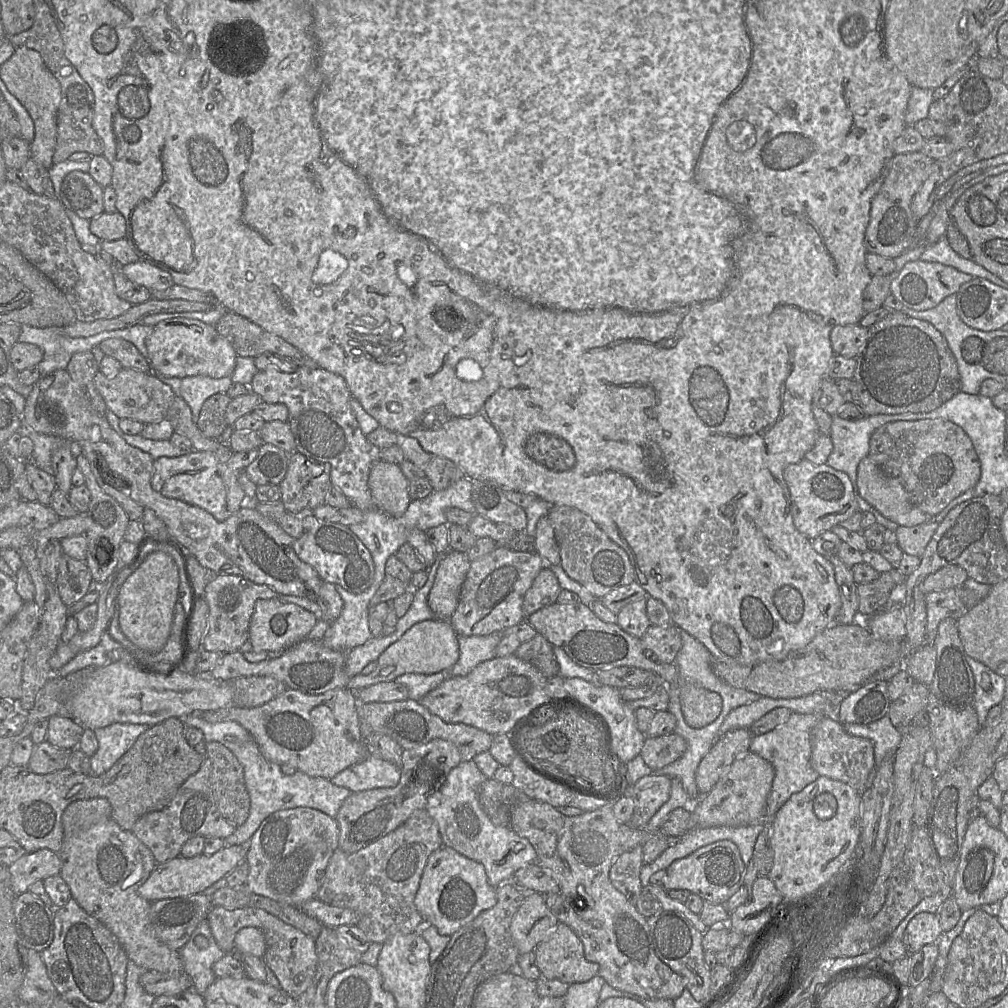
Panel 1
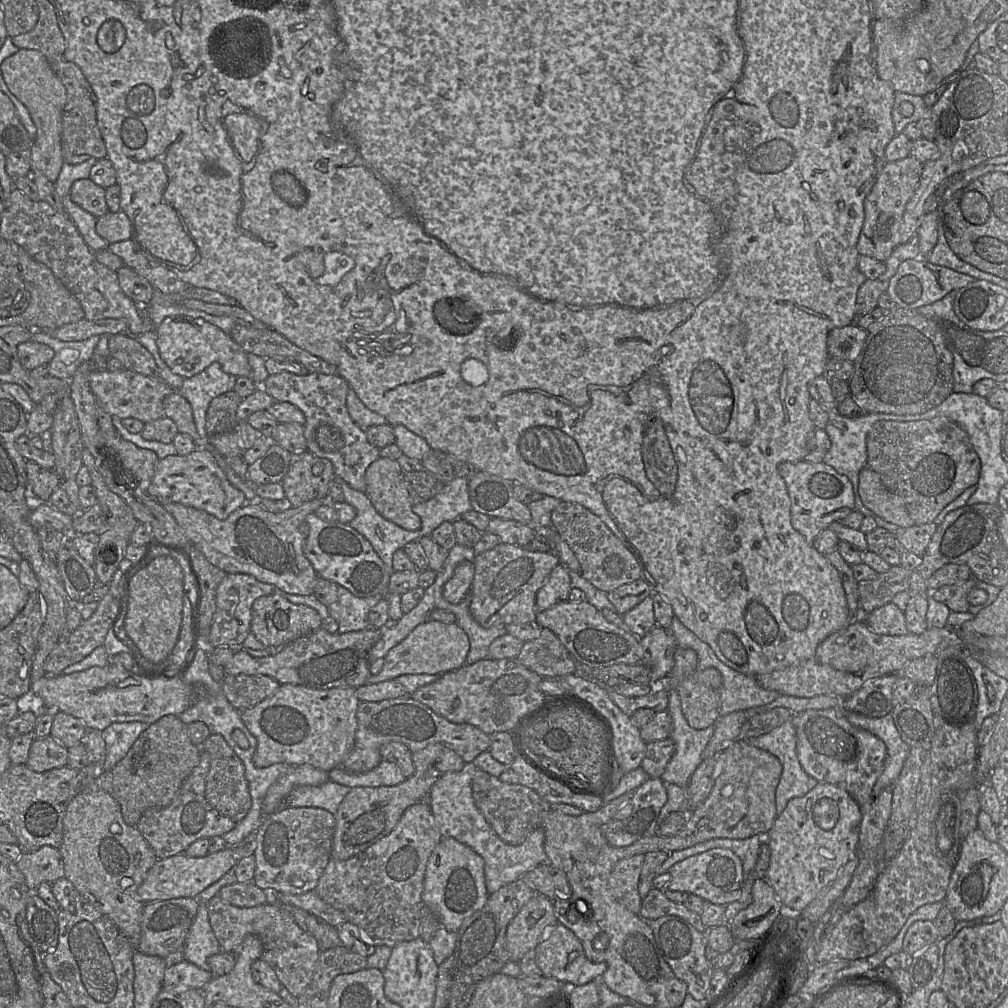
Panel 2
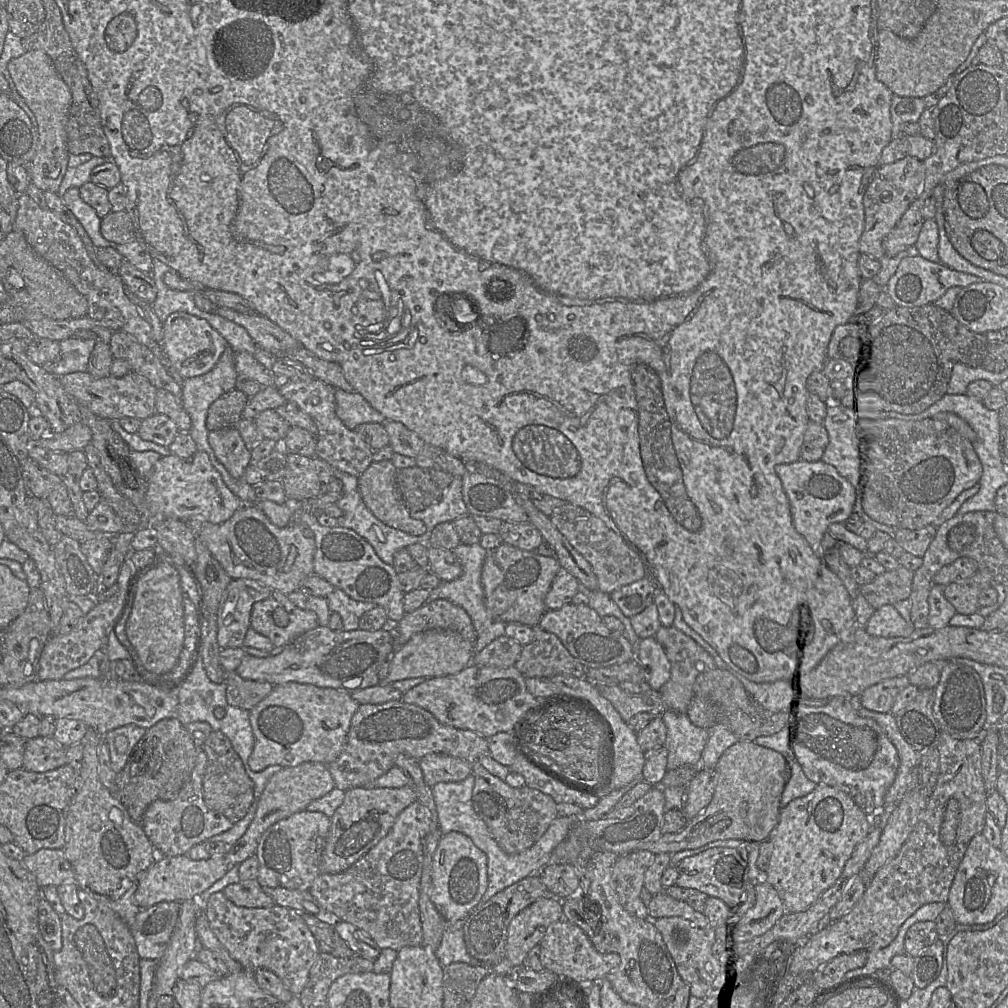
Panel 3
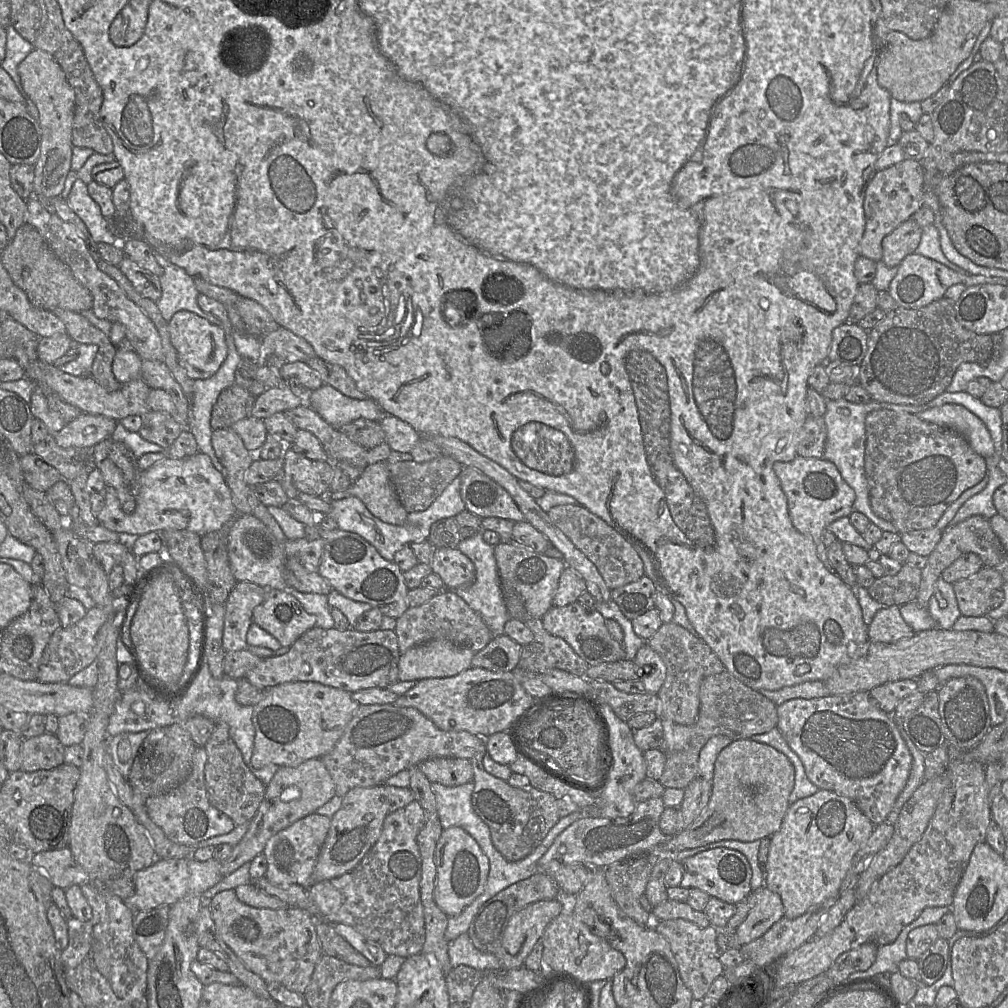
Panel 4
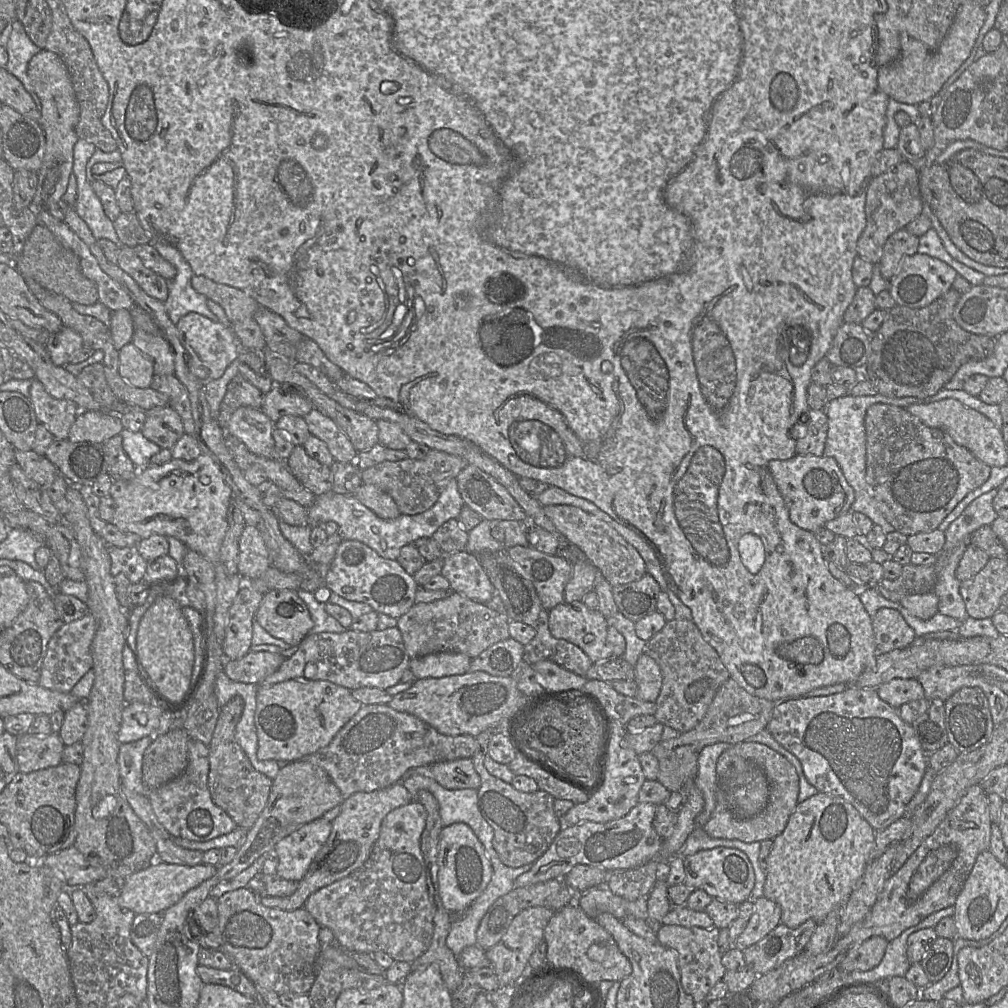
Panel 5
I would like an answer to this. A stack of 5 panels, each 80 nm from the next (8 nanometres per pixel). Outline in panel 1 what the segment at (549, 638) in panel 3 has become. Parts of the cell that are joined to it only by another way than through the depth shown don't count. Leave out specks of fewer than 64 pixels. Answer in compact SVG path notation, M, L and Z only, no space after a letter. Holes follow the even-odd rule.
M541 634L521 643L515 655L533 665L547 679L559 675L559 665L553 653L553 645Z

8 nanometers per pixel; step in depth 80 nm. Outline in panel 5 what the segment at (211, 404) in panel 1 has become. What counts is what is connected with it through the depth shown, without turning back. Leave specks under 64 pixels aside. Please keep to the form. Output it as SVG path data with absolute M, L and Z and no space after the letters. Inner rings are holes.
M239 373L229 382L219 407L218 424L225 429L230 417L240 407L260 409L263 402L261 391Z

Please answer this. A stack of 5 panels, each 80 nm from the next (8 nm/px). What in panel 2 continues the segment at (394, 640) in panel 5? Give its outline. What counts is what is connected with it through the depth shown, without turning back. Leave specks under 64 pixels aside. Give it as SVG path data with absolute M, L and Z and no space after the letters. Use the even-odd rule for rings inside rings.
M320 627L286 644L276 655L253 657L243 649L237 650L223 668L226 674L266 675L281 685L302 685L311 689L357 689L368 684L371 676L369 652L381 635L382 629L373 627L347 633L330 633Z

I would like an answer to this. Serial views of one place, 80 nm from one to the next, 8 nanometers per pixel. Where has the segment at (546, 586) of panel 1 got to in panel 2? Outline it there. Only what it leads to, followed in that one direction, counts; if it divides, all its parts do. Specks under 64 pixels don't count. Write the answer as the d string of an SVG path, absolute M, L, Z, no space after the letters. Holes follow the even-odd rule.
M559 563L536 594L536 612L542 612L560 602L568 601L571 589L569 570Z

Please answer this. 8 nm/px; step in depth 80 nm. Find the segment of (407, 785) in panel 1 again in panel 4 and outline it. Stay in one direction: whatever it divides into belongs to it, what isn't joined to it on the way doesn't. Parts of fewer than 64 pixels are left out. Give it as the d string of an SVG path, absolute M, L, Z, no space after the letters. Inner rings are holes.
M431 758L419 764L419 768L431 783L459 786L473 781L471 762L465 758ZM378 785L355 787L342 798L340 809L330 818L330 828L313 872L313 882L339 877L353 870L381 835L385 818L415 800L409 787Z

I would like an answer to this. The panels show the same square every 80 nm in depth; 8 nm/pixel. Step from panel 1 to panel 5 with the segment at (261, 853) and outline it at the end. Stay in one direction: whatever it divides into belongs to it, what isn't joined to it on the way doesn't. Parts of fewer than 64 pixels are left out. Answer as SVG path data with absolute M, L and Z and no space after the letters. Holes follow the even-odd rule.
M321 817L280 840L273 849L278 861L276 875L286 880L300 881L327 841L331 829L332 823Z

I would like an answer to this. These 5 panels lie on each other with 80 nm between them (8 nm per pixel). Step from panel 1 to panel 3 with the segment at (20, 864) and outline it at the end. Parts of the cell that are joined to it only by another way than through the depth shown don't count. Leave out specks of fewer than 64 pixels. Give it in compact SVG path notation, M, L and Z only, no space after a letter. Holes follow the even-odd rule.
M42 848L32 854L25 854L22 859L24 866L35 876L38 885L59 885L74 881L74 870L67 860L63 848Z

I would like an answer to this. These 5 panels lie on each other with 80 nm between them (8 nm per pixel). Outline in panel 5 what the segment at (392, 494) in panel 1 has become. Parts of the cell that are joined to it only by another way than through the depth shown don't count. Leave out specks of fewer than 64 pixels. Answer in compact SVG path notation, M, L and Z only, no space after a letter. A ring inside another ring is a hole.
M363 483L351 495L384 520L401 515L393 498L375 485Z

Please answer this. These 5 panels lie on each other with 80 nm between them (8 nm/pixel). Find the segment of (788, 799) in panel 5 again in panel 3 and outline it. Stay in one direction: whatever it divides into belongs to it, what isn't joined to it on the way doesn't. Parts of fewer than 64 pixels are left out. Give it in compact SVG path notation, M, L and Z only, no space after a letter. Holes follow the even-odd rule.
M739 740L720 756L715 768L715 790L710 803L696 817L676 833L662 834L656 841L641 845L642 850L653 854L673 854L678 851L699 848L716 840L765 838L777 825L782 811L781 796L789 780L786 759L776 750L759 746L753 741Z

